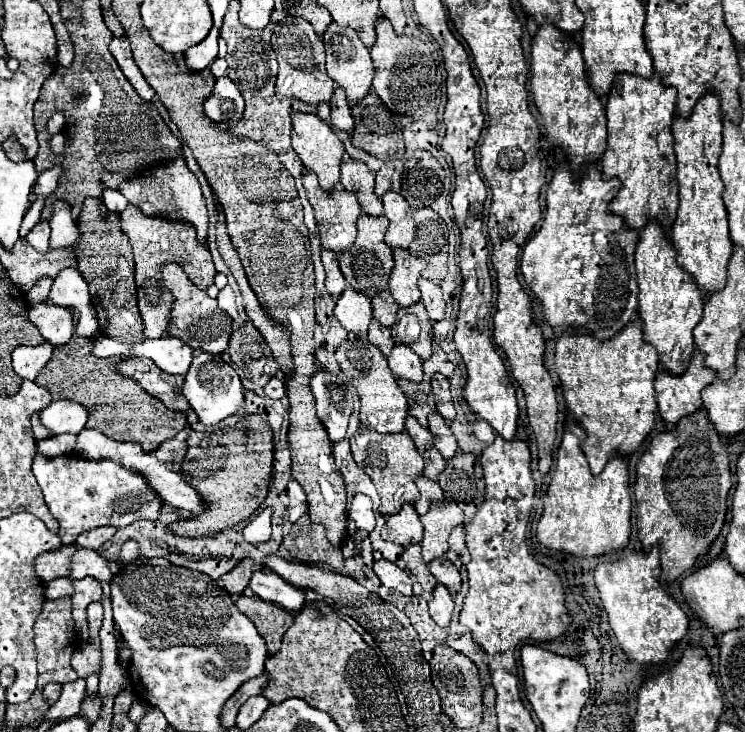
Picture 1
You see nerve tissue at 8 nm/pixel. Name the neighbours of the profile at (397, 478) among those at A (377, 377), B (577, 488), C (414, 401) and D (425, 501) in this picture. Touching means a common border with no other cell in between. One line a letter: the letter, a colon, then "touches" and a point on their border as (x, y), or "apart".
A: touches (382, 432)
B: apart
C: apart
D: touches (417, 488)

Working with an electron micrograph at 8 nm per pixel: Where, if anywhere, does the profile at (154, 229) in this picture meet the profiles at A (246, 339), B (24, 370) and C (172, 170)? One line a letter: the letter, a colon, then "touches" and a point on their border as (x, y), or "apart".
A: apart
B: apart
C: touches (170, 219)

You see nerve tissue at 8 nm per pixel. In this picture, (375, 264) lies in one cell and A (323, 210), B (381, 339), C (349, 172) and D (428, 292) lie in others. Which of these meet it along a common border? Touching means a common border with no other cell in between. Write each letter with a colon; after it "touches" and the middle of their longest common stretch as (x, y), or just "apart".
A: touches (355, 235)
B: apart
C: touches (372, 214)
D: apart

